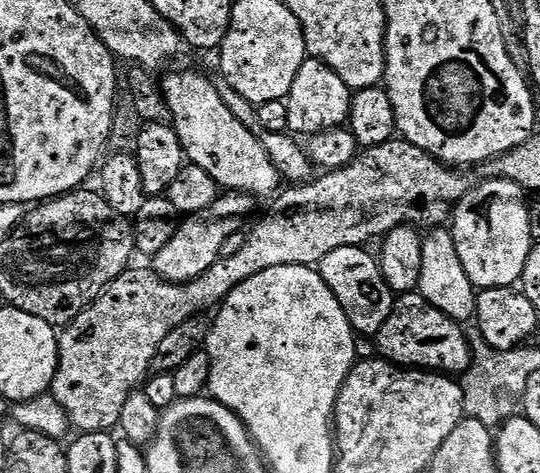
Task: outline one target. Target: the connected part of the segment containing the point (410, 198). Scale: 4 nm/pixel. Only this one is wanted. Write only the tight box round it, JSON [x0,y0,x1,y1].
[50,138,476,433]

